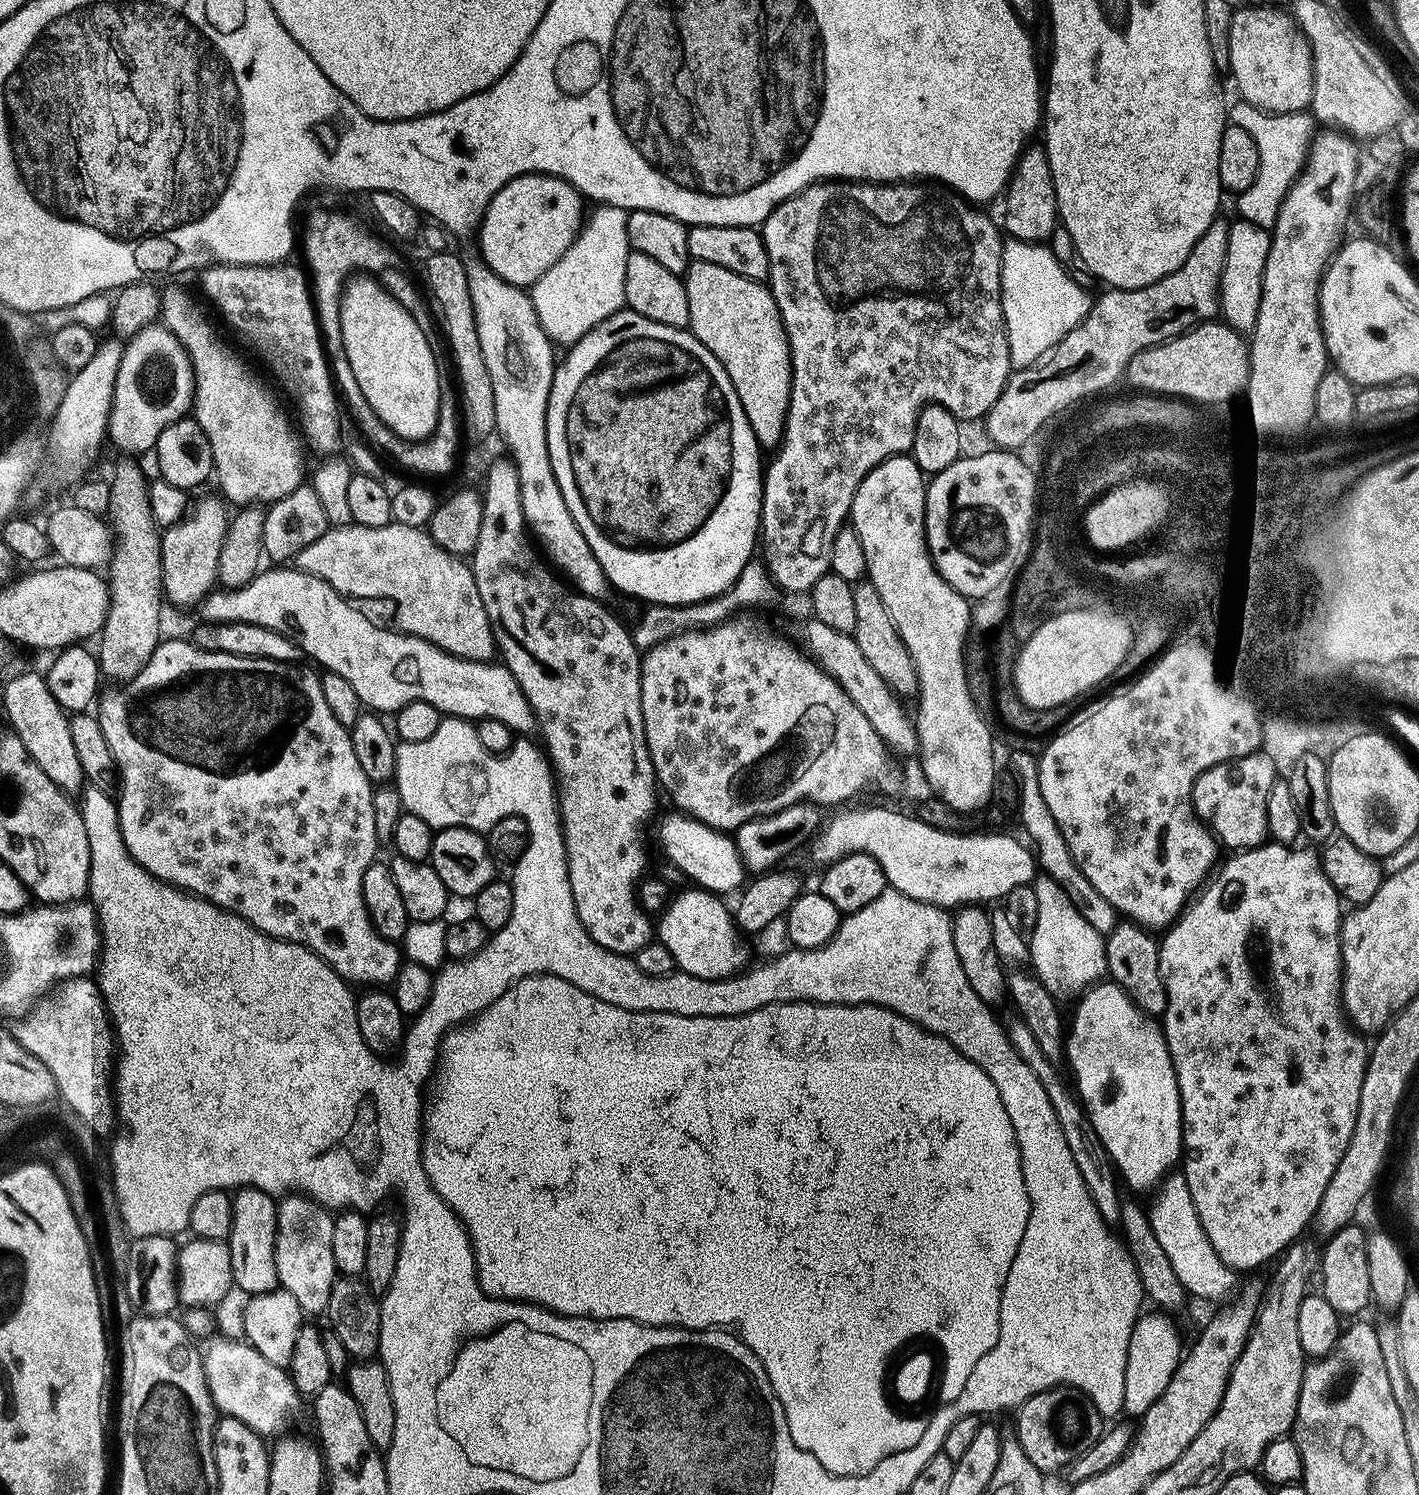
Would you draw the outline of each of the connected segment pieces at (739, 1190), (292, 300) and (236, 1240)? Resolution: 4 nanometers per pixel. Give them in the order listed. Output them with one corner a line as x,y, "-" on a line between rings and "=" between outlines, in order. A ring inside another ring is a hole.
537,974
537,975
535,975
535,976
523,976
523,977
522,977
522,979
521,979
521,980
518,980
518,981
515,981
515,982
514,982
514,983
513,983
513,984
512,984
512,985
510,985
510,987
508,987
508,988
507,988
507,989
506,989
506,991
505,991
505,992
503,992
503,993
502,993
502,995
501,995
501,996
500,996
500,997
499,997
499,998
497,998
497,999
496,999
496,1000
495,1000
495,1002
493,1002
493,1003
492,1003
492,1004
491,1004
491,1006
490,1006
490,1007
488,1007
488,1008
486,1008
486,1009
484,1009
484,1011
483,1011
483,1012
481,1012
481,1013
480,1013
480,1015
479,1015
479,1016
477,1016
477,1017
475,1017
475,1018
473,1018
473,1019
471,1019
471,1020
469,1020
469,1021
467,1021
467,1022
465,1022
465,1023
463,1023
463,1024
461,1024
461,1025
459,1025
459,1026
457,1026
457,1027
455,1027
455,1028
453,1028
453,1029
451,1029
451,1031
449,1031
449,1032
448,1032
448,1033
447,1033
447,1035
445,1035
445,1037
444,1037
444,1039
443,1039
443,1040
441,1040
441,1041
440,1041
440,1050
439,1050
439,1053
438,1053
438,1076
439,1076
439,1072
440,1072
440,1081
438,1081
438,1082
437,1082
437,1084
436,1084
436,1101
434,1101
434,1102
433,1102
433,1104
432,1104
432,1109
430,1109
430,1110
429,1110
429,1112
428,1112
428,1109
427,1109
427,1112
426,1112
426,1115
425,1115
425,1116
424,1116
424,1117
423,1117
423,1120
422,1120
422,1143
421,1143
421,1145
420,1145
420,1159
421,1159
421,1160
423,1160
423,1162
424,1162
424,1169
425,1169
425,1170
426,1170
426,1174
427,1174
427,1175
428,1175
428,1180
429,1180
429,1182
430,1182
430,1183
432,1183
432,1185
433,1185
433,1186
434,1186
434,1190
435,1190
435,1191
436,1191
436,1192
437,1192
437,1194
438,1194
438,1195
439,1195
439,1196
440,1196
440,1197
442,1197
442,1199
443,1199
443,1200
444,1200
444,1201
445,1201
445,1202
447,1202
447,1204
448,1204
448,1205
449,1205
449,1206
451,1206
451,1208
453,1208
453,1209
454,1209
454,1211
455,1211
455,1212
456,1212
456,1216
457,1216
457,1217
458,1217
458,1219
459,1219
459,1220
460,1220
460,1222
461,1222
461,1224
463,1224
463,1225
464,1225
464,1228
465,1228
465,1229
466,1229
466,1230
467,1230
467,1232
468,1232
468,1239
469,1239
469,1240
471,1240
471,1241
472,1241
472,1253
473,1253
473,1254
474,1254
474,1258
475,1258
475,1259
476,1259
476,1281
478,1281
478,1283
479,1283
479,1284
480,1284
480,1290
481,1290
481,1293
483,1293
483,1295
486,1295
486,1296
491,1296
491,1297
493,1297
493,1298
503,1298
503,1299
506,1299
506,1300
510,1300
510,1301
513,1301
513,1302
523,1302
523,1303
526,1303
526,1304
530,1304
530,1305
533,1305
533,1306
539,1306
539,1307
542,1307
542,1308
547,1308
547,1309
549,1309
549,1310
551,1310
551,1311
553,1311
553,1312
555,1312
555,1313
557,1313
557,1314
559,1314
559,1315
561,1315
561,1316
583,1316
583,1317
585,1317
585,1318
591,1318
591,1319
593,1319
593,1320
633,1320
633,1321
634,1321
634,1322
638,1322
638,1323
639,1323
639,1324
649,1324
649,1325
650,1325
650,1327
652,1327
652,1328
719,1328
719,1329
721,1329
721,1330
735,1330
735,1331
736,1331
736,1332
737,1332
737,1333
738,1333
738,1335
739,1335
739,1337
740,1337
740,1339
741,1339
741,1340
743,1340
743,1341
744,1341
744,1344
745,1344
745,1345
746,1345
746,1346
747,1346
747,1347
748,1347
748,1348
749,1348
749,1349
750,1349
750,1350
751,1350
751,1351
752,1351
752,1352
753,1352
753,1354
755,1354
755,1355
756,1355
756,1357
758,1357
758,1359
759,1359
759,1360
760,1360
760,1361
761,1361
761,1362
762,1362
762,1366
763,1366
763,1367
764,1367
764,1369
765,1369
765,1370
766,1370
766,1374
767,1374
767,1375
768,1375
768,1377
769,1377
769,1378
770,1378
770,1382
771,1382
771,1383
772,1383
772,1389
773,1389
773,1390
774,1390
774,1394
775,1394
775,1395
776,1395
776,1397
777,1397
777,1398
778,1398
778,1402
782,1402
782,1410
783,1410
783,1411
784,1411
784,1413
785,1413
785,1414
786,1414
786,1426
787,1426
787,1427
788,1427
788,1429
789,1429
789,1430
790,1430
790,1438
794,1438
794,1442
795,1442
795,1443
796,1443
796,1444
797,1444
797,1446
799,1446
799,1448
801,1448
801,1449
802,1449
802,1450
806,1450
806,1451
807,1451
807,1452
809,1452
809,1453
810,1453
810,1454
814,1454
814,1458
818,1458
818,1462
819,1462
819,1463
820,1463
820,1465
821,1465
821,1466
822,1466
822,1467
823,1467
823,1468
825,1468
825,1470
826,1470
826,1471
827,1471
827,1472
833,1472
833,1474
835,1474
835,1476
864,1476
864,1475
865,1475
865,1474
866,1474
866,1473
867,1473
867,1472
869,1472
869,1471
870,1471
870,1470
874,1470
874,1466
878,1466
878,1462
882,1462
882,1458
886,1458
886,1457
887,1457
887,1456
889,1456
889,1455
890,1455
890,1454
894,1454
894,1453
895,1453
895,1452
901,1452
901,1451
902,1451
902,1450
906,1450
906,1449
907,1449
907,1448
909,1448
909,1447
910,1447
910,1446
914,1446
914,1442
918,1442
918,1438
922,1438
922,1430
926,1430
926,1426
930,1426
930,1418
934,1418
934,1414
935,1414
935,1413
936,1413
936,1412
937,1412
937,1410
938,1410
938,1409
940,1409
940,1408
941,1408
941,1407
942,1407
942,1406
944,1406
944,1405
945,1405
945,1404
947,1404
947,1401
950,1401
950,1400
953,1400
953,1399
954,1399
954,1398
958,1398
958,1394
962,1394
962,1386
966,1386
966,1378
970,1378
970,1370
974,1370
974,1366
978,1366
978,1358
982,1358
982,1357
983,1357
983,1356
984,1356
984,1355
985,1355
985,1354
987,1354
987,1352
988,1352
988,1351
990,1351
990,1350
991,1350
991,1348
993,1348
993,1346
994,1346
994,1345
995,1345
995,1344
996,1344
996,1343
997,1343
997,1342
998,1342
998,1334
999,1334
999,1333
1000,1333
1000,1307
1001,1307
1001,1306
1002,1306
1002,1294
1003,1294
1003,1293
1004,1293
1004,1287
1005,1287
1005,1286
1006,1286
1006,1278
1007,1278
1007,1277
1008,1277
1008,1275
1009,1275
1009,1274
1010,1274
1010,1266
1011,1266
1011,1265
1012,1265
1012,1263
1013,1263
1013,1262
1014,1262
1014,1258
1015,1258
1015,1257
1016,1257
1016,1255
1017,1255
1017,1254
1018,1254
1018,1246
1019,1246
1019,1245
1020,1245
1020,1243
1021,1243
1021,1242
1022,1242
1022,1238
1023,1238
1023,1237
1024,1237
1024,1235
1025,1235
1025,1234
1026,1234
1026,1230
1027,1230
1027,1229
1028,1229
1028,1219
1029,1219
1029,1218
1030,1218
1030,1214
1031,1214
1031,1213
1032,1213
1032,1199
1031,1199
1031,1198
1029,1198
1029,1196
1028,1196
1028,1191
1027,1191
1027,1190
1026,1190
1026,1182
1025,1182
1025,1181
1024,1181
1024,1167
1023,1167
1023,1166
1022,1166
1022,1162
1021,1162
1021,1161
1020,1161
1020,1145
1019,1145
1019,1144
1017,1144
1017,1143
1016,1143
1016,1131
1015,1131
1015,1130
1014,1130
1014,1126
1013,1126
1013,1125
1012,1125
1012,1123
1011,1123
1011,1122
1010,1122
1010,1114
1006,1114
1006,1110
1005,1110
1005,1109
1004,1109
1004,1103
1003,1103
1003,1102
1002,1102
1002,1098
1001,1098
1001,1097
1000,1097
1000,1095
999,1095
999,1094
998,1094
998,1086
994,1086
994,1082
993,1082
993,1081
992,1081
992,1080
991,1080
991,1079
990,1079
990,1077
988,1077
988,1075
987,1075
987,1074
985,1074
985,1073
984,1073
984,1072
983,1072
983,1071
982,1071
982,1069
981,1069
981,1068
979,1068
979,1067
978,1067
978,1066
977,1066
977,1064
975,1064
975,1062
974,1062
974,1061
973,1061
973,1060
971,1060
971,1059
970,1059
970,1058
966,1058
966,1057
965,1057
965,1056
964,1056
964,1055
963,1055
963,1054
962,1054
962,1053
961,1053
961,1052
960,1052
960,1051
958,1051
958,1049
957,1049
957,1048
956,1048
956,1047
954,1047
954,1045
953,1045
953,1044
952,1044
952,1043
950,1043
950,1042
949,1042
949,1040
945,1040
945,1039
944,1039
944,1037
942,1037
942,1036
937,1036
937,1035
936,1035
936,1033
934,1033
934,1032
930,1032
930,1031
928,1031
928,1029
927,1029
927,1028
922,1028
922,1027
920,1027
920,1025
919,1025
919,1024
916,1024
916,1023
914,1023
914,1021
913,1021
913,1020
907,1020
907,1018
906,1018
906,1017
905,1017
905,1016
899,1016
899,1015
898,1015
898,1014
897,1014
897,1013
896,1013
896,1012
891,1012
891,1011
890,1011
890,1009
888,1009
888,1008
882,1008
882,1007
880,1007
880,1005
879,1005
879,1004
814,1004
814,1003
812,1003
812,1001
811,1001
811,1000
791,1000
791,1001
790,1001
790,1002
778,1002
778,1003
777,1003
777,1004
767,1004
767,1005
766,1005
766,1006
762,1006
762,1007
761,1007
761,1008
759,1008
759,1009
758,1009
758,1010
750,1010
750,1011
749,1011
749,1012
747,1012
747,1013
746,1013
746,1014
738,1014
738,1015
737,1015
737,1016
679,1016
679,1015
678,1015
678,1014
670,1014
670,1013
669,1013
669,1012
631,1012
631,1011
630,1011
630,1010
626,1010
626,1009
625,1009
625,1008
619,1008
619,1007
618,1007
618,1006
614,1006
614,1005
613,1005
613,1004
611,1004
611,1003
610,1003
610,1002
602,1002
602,1001
601,1001
601,1000
599,1000
599,999
598,999
598,997
597,997
597,996
591,996
591,994
589,994
589,992
583,992
583,990
581,990
581,989
580,989
580,988
579,988
579,987
578,987
578,986
574,986
574,985
573,985
573,984
572,984
572,983
571,983
571,982
570,982
570,981
569,981
569,980
564,980
564,979
563,979
563,978
562,978
562,977
560,977
560,976
550,976
550,975
547,975
547,974
-
912,1348
928,1348
928,1352
932,1352
932,1356
936,1356
936,1364
940,1364
940,1380
936,1380
936,1392
932,1392
932,1404
924,1404
924,1408
916,1408
916,1412
904,1412
904,1408
896,1408
896,1404
892,1404
892,1392
888,1392
888,1380
892,1380
892,1376
888,1376
888,1372
892,1372
892,1364
896,1364
896,1360
900,1360
900,1356
904,1356
904,1352
912,1352
=
292,262
275,266
218,264
199,273
200,288
205,298
216,304
225,322
242,339
248,340
249,346
268,363
273,378
296,403
300,411
299,427
307,447
312,447
317,457
328,458
342,448
342,404
334,387
329,357
320,339
310,284
301,272
=
241,1188
232,1196
232,1232
226,1243
230,1250
235,1287
248,1292
249,1297
273,1292
280,1283
276,1269
277,1207
277,1201
261,1188

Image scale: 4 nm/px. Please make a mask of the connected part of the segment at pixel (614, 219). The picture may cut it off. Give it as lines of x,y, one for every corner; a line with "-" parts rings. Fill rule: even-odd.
600,204
593,208
596,209
593,212
591,209
587,213
580,231
566,250
566,254
562,254
562,258
558,258
558,262
554,262
554,266
550,266
546,274
539,276
530,288
532,305
538,314
538,322
548,339
557,345
571,346
578,343
594,326
598,326
606,318
610,318
625,307
624,279
626,278
626,258
630,251
628,212
613,204

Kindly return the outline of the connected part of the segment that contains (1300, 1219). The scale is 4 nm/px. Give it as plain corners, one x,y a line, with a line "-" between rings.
1265,842
1259,844
1256,848
1246,848
1237,851
1224,865
1211,873
1210,879
1193,895
1188,901
1183,912
1176,918
1175,924
1171,925
1163,933
1160,945
1160,974
1164,982
1164,991
1168,993
1168,1004
1164,1007
1162,1017
1162,1027
1164,1030
1164,1041
1168,1043
1168,1053
1174,1066
1174,1074
1178,1082
1180,1091
1180,1113
1184,1119
1184,1142
1182,1145
1182,1175
1186,1178
1186,1186
1190,1186
1190,1198
1194,1198
1194,1210
1198,1210
1198,1222
1202,1222
1202,1230
1210,1238
1218,1258
1229,1268
1241,1270
1240,1268
1256,1268
1259,1264
1264,1264
1272,1255
1275,1257
1276,1243
1279,1242
1280,1236
1276,1232
1300,1232
1304,1227
1311,1225
1316,1219
1318,1202
1322,1202
1322,1194
1326,1194
1326,1186
1330,1186
1330,1178
1334,1178
1334,1170
1338,1170
1338,1162
1342,1162
1342,1154
1352,1137
1354,1122
1358,1114
1358,1102
1362,1094
1362,1082
1364,1072
1367,1069
1369,1057
1369,1045
1364,1045
1365,1037
1350,1023
1342,1007
1342,969
1344,966
1344,955
1340,952
1340,930
1342,927
1342,897
1336,891
1336,887
1326,878
1324,865
1321,857
1316,856
1308,848
1300,848
1295,852
1295,847
1279,842

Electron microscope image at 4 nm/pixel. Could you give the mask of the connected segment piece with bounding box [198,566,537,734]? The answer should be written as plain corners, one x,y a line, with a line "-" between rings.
268,566
246,586
213,590
208,599
199,605
198,612
210,624
258,624
275,632
291,634
303,653
305,650
313,656
321,664
321,669
346,678
346,682
354,686
354,694
358,694
361,705
373,713
395,714
408,703
425,700
433,704
441,714
459,716
461,720
473,722
497,720
513,734
528,734
531,728
533,731
537,727
536,713
533,712
522,686
518,686
514,674
503,663
463,660
460,656
452,656
429,640
409,636
407,632
399,630
391,632
390,629
375,624
355,606
357,607
351,599
341,596
327,581
310,572
304,572
295,566

